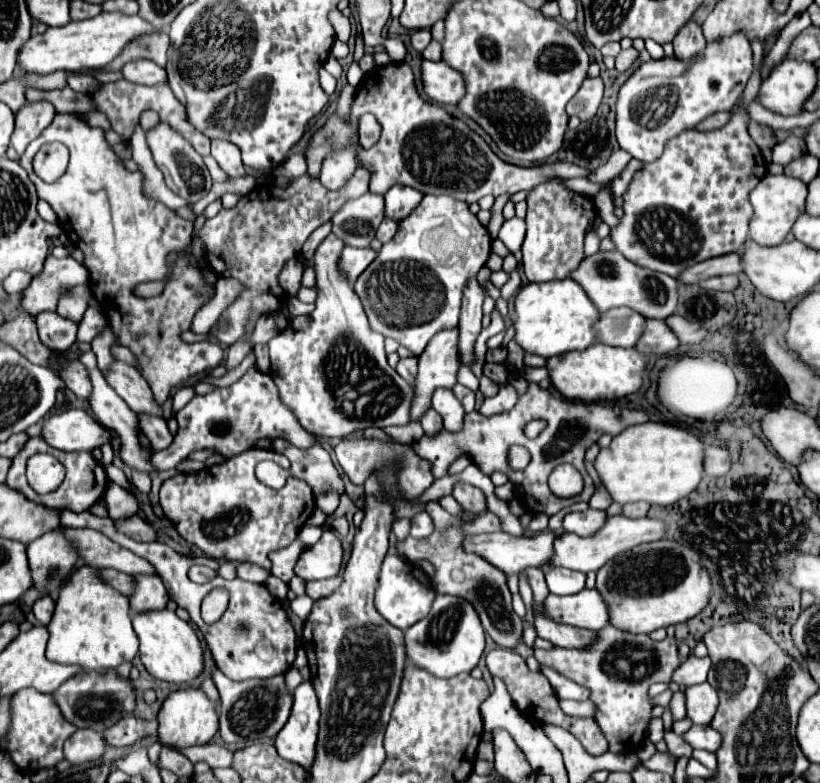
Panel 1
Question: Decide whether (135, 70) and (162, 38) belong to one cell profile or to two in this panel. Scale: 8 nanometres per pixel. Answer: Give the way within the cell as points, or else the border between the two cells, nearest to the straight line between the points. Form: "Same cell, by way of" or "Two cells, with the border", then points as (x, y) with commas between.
Two cells, with the border (121, 71), (126, 63), (140, 59), (154, 61), (160, 67), (165, 68)

